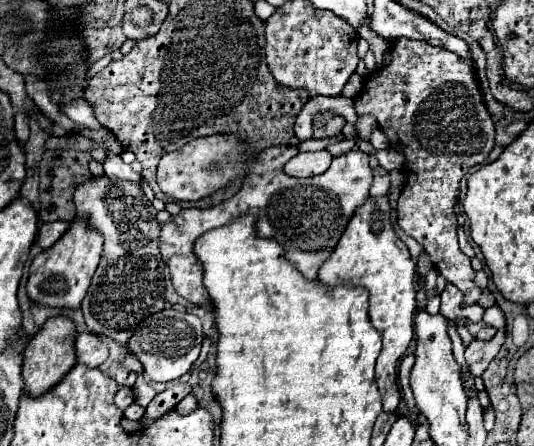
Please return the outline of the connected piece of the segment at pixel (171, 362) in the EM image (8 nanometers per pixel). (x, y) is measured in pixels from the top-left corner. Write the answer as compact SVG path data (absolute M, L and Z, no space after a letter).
M166 308L160 314L152 314L146 318L132 334L128 342L128 350L136 354L136 358L144 366L144 374L154 382L172 382L178 380L182 374L190 372L194 362L198 360L200 346L202 346L202 322L194 314L178 312L174 308Z

